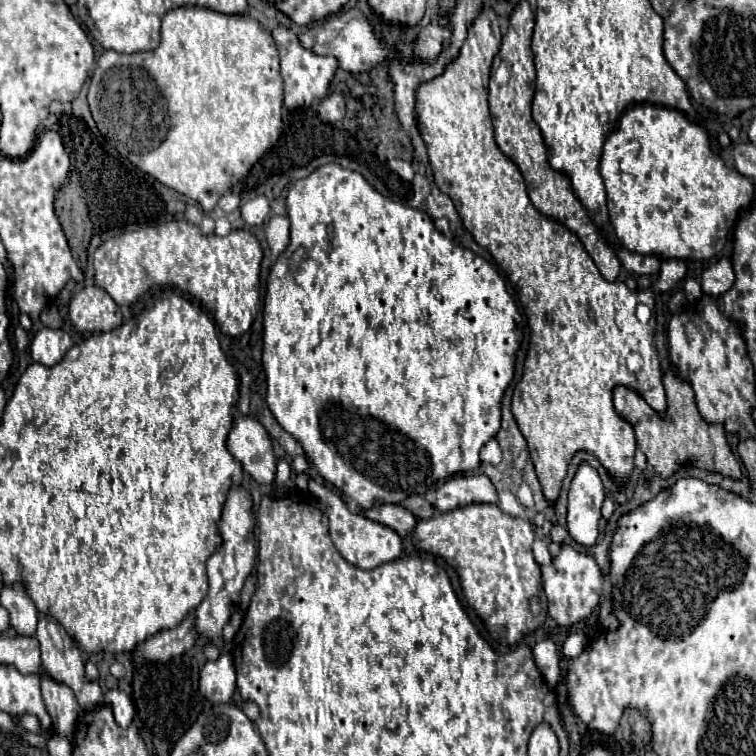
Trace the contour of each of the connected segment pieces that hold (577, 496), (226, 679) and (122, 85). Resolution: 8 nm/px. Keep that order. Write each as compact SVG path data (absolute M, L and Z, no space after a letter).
M582 464L568 492L568 532L578 544L596 544L604 498L606 496L598 472L588 464Z
M222 652L216 662L206 662L200 672L200 692L212 704L226 704L236 690L236 670L232 656Z
M182 6L176 10L166 12L162 18L162 42L156 50L148 52L134 52L134 54L118 54L114 50L106 50L96 70L90 78L88 88L88 104L92 110L92 116L96 120L98 130L102 136L118 148L122 156L126 156L132 164L136 164L140 170L156 178L158 182L166 184L168 188L174 188L176 192L196 200L204 212L212 212L218 198L228 192L240 178L248 174L248 170L268 152L282 134L282 104L284 104L284 90L282 90L282 78L280 78L280 66L278 66L278 48L272 38L272 34L252 16L248 14L220 14L210 8L196 8L196 6Z

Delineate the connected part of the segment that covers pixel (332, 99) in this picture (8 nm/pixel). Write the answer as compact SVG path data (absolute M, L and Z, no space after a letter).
M332 92L328 94L324 100L320 100L318 104L318 114L324 122L338 122L344 118L344 110L346 110L346 104L344 104L344 96L340 92Z

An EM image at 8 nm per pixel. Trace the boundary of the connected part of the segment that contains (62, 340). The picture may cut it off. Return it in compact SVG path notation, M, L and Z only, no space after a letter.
M42 328L30 342L30 356L34 362L44 366L54 366L72 346L70 336L64 330Z

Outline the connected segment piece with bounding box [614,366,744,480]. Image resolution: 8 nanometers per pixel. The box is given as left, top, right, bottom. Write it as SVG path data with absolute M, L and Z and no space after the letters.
M668 366L668 372L664 374L664 388L668 398L668 416L662 420L636 392L630 392L628 388L616 388L614 390L614 408L620 418L628 420L634 428L638 448L644 452L648 464L654 468L654 472L660 478L670 478L680 466L690 464L702 470L718 472L732 480L742 480L740 464L736 462L734 454L730 452L730 446L726 442L726 432L720 424L710 426L702 420L702 416L696 410L694 404L694 392L692 388L678 380L672 366Z

